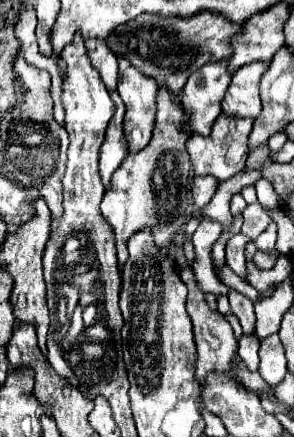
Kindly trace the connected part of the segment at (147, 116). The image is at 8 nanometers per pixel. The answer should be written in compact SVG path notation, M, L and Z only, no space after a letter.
M120 57L118 63L120 79L116 91L126 105L124 137L128 141L128 153L136 153L148 145L152 135L158 85L152 77L136 71L136 67L132 67L126 59Z

